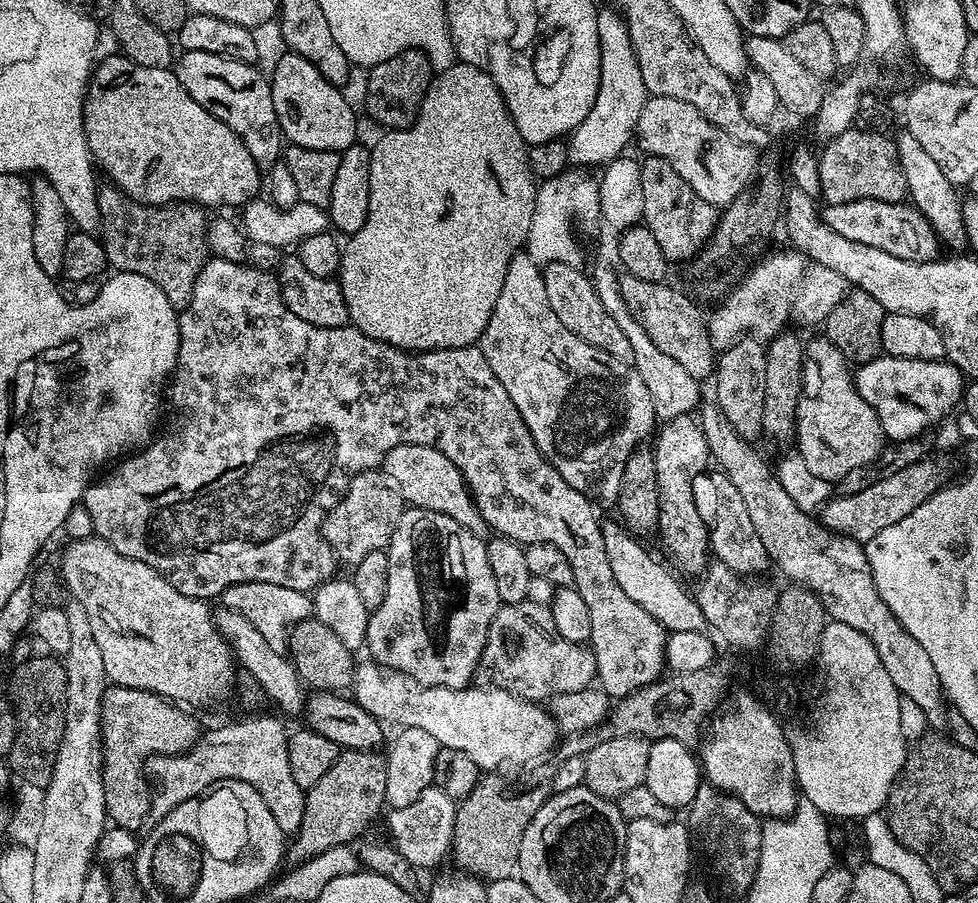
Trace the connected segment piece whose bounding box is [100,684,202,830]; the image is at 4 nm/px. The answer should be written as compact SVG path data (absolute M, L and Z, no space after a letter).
M118 684L109 686L104 692L100 711L100 742L104 753L102 782L107 819L115 827L133 830L145 827L153 793L146 775L145 757L149 754L177 756L179 752L187 752L194 747L202 735L202 727L191 715L195 716L181 705L150 690Z

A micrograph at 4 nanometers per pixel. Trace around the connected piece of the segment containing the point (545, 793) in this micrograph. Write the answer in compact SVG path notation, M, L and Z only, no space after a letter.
M485 775L470 790L470 794L459 801L454 822L454 834L452 835L452 849L456 854L457 869L463 870L470 876L479 876L485 882L501 880L516 876L520 863L518 862L518 850L522 850L522 834L526 834L526 826L534 818L534 814L543 806L550 795L549 789L540 784L532 784L529 788L519 788L516 784L496 784L495 775Z

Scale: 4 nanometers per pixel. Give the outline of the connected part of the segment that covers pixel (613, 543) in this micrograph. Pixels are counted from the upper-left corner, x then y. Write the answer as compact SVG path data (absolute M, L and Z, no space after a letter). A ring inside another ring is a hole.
M605 519L601 523L602 542L606 542L606 558L610 562L610 571L614 573L614 582L622 586L626 598L638 602L638 606L642 606L642 610L646 610L646 614L650 614L650 618L657 620L669 633L704 632L706 621L695 595L680 588L679 582L668 573L669 565L659 564L623 523L613 520Z

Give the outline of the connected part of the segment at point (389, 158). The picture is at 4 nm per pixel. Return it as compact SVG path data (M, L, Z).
M463 62L450 66L450 70L433 75L420 113L411 126L388 130L383 135L384 137L370 148L370 210L366 214L366 222L362 222L362 230L351 233L343 241L340 254L338 279L342 298L346 298L351 327L362 330L362 334L370 338L402 348L405 352L473 347L486 330L490 314L494 314L494 306L498 306L498 294L502 294L502 282L506 282L513 256L528 243L538 187L538 180L528 161L529 145L524 143L522 134L518 134L518 126L514 126L514 118L490 74L486 74L478 66Z

